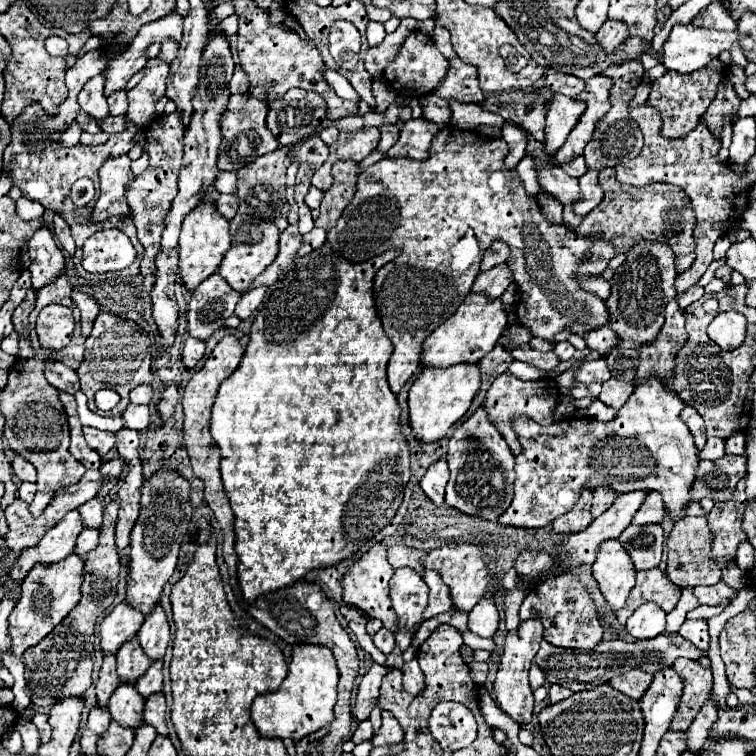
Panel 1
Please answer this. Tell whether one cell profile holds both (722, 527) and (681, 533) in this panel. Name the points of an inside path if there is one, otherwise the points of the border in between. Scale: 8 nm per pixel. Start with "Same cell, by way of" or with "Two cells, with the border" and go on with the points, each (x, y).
Two cells, with the border (706, 516), (709, 529), (712, 529), (713, 532), (710, 557), (717, 565), (722, 567)

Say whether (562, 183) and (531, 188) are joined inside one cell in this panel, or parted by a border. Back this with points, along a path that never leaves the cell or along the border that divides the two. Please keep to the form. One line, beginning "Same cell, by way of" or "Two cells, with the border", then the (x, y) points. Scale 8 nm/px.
Two cells, with the border (527, 153), (535, 157), (535, 163), (537, 163), (537, 165), (539, 166), (539, 170), (537, 171), (537, 179), (539, 185), (541, 186), (541, 189)

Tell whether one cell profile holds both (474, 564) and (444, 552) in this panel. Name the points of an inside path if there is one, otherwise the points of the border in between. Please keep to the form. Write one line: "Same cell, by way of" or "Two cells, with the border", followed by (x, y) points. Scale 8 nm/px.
Same cell, by way of (472, 564)

